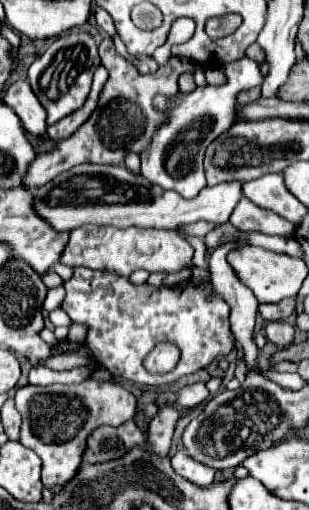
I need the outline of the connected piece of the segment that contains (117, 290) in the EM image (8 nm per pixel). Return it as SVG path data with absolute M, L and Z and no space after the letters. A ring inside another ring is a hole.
M74 268L74 276L64 284L66 298L62 302L62 310L70 316L72 322L86 324L88 330L88 348L92 350L98 364L102 364L106 370L110 370L114 376L132 380L142 386L166 386L176 382L182 376L194 374L198 370L204 370L210 366L212 360L226 356L234 348L232 332L228 326L228 314L230 306L214 292L212 300L206 298L206 290L202 286L194 286L190 280L180 284L178 288L150 288L146 284L134 286L128 278L122 278L118 274L102 272L102 270L88 270L88 268ZM158 342L174 342L182 350L182 360L178 362L176 370L164 376L150 374L142 360L146 354L158 344Z

